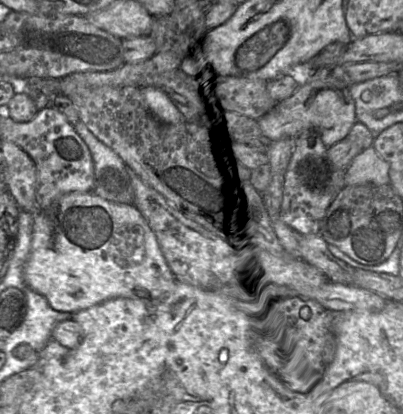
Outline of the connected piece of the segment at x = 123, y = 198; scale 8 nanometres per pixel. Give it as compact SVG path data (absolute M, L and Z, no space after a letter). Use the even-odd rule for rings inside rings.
M82 121L73 125L88 146L94 163L94 186L97 196L120 204L133 205L134 193L130 181L130 168L108 146L98 140Z

